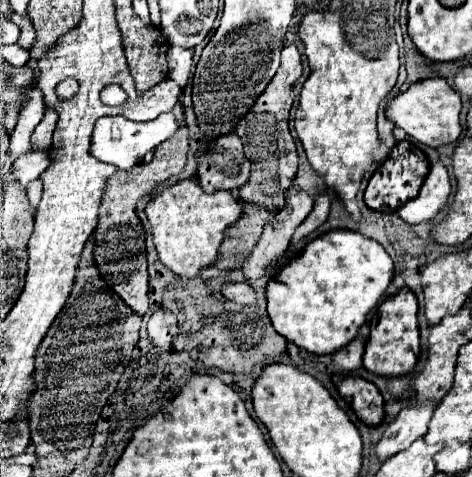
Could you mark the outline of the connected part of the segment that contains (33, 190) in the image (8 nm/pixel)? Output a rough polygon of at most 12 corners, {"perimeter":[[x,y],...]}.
{"perimeter":[[42,180],[28,184],[28,198],[32,208],[36,208],[42,196]]}

